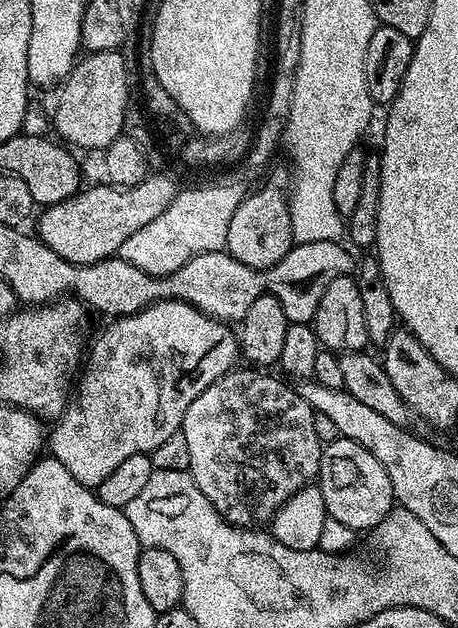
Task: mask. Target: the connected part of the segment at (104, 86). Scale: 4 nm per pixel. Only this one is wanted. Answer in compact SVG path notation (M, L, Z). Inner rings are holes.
M122 51L87 52L71 69L67 79L58 89L59 101L53 108L53 128L59 131L58 139L79 148L99 148L106 150L118 136L124 135L123 119L127 116L127 64Z

